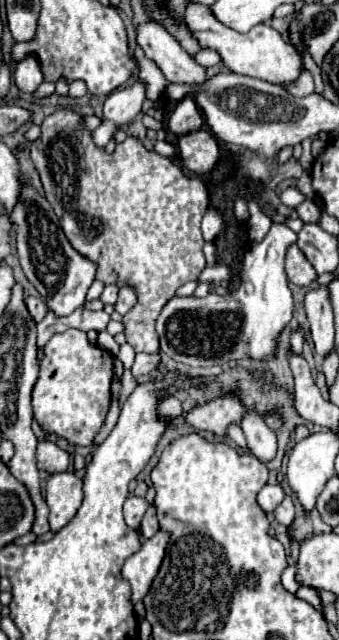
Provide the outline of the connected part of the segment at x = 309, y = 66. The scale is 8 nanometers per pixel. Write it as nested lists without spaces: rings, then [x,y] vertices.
[[[308,52],[306,54],[302,54],[304,56],[304,68],[306,70],[310,70],[312,74],[314,74],[314,82],[316,82],[316,92],[320,92],[322,94],[322,78],[320,78],[320,68],[312,62],[312,58],[308,56]]]

